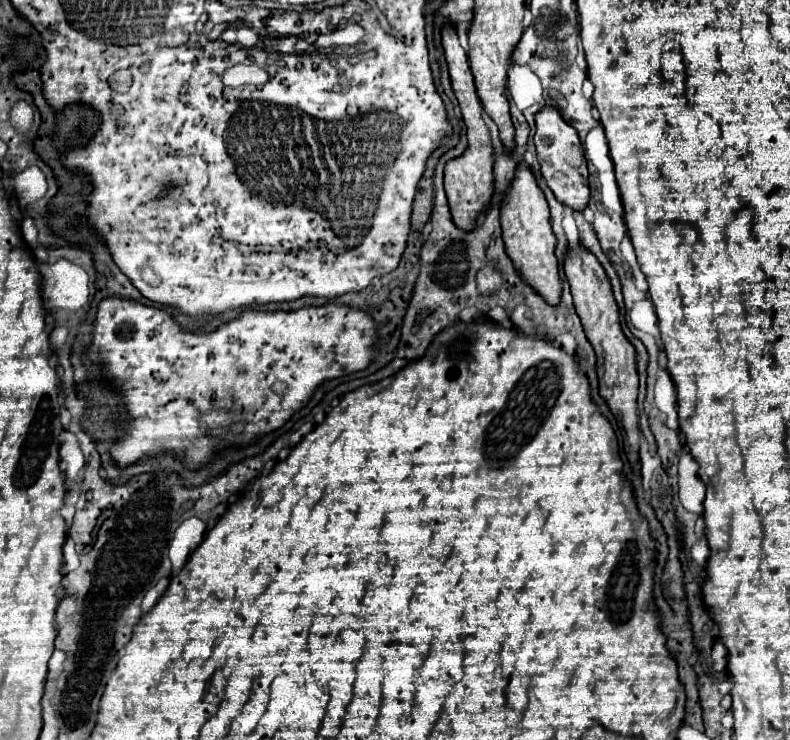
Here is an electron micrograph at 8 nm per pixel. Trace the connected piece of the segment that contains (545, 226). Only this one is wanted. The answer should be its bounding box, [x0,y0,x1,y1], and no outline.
[501,165,561,305]

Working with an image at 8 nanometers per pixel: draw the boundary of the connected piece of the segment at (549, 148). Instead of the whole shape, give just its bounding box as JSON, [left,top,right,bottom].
[533,107,591,211]

